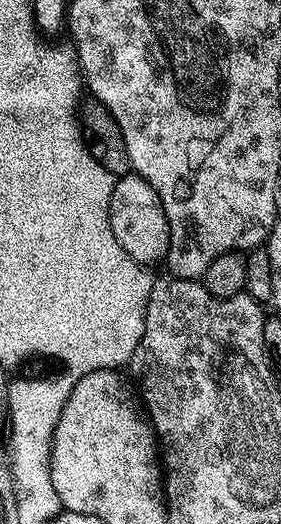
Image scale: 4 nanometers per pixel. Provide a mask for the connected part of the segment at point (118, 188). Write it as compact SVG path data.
M127 172L114 181L111 204L108 205L108 222L123 250L137 263L146 268L161 264L170 250L170 226L162 201L151 184L138 174Z

